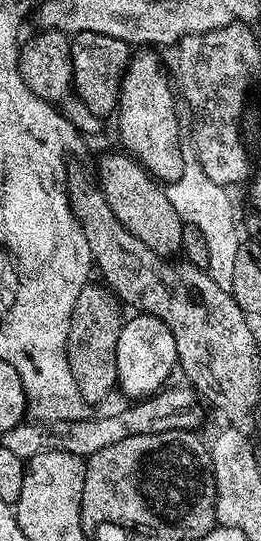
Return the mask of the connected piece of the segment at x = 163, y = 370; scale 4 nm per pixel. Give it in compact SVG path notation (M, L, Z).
M134 313L123 322L120 329L120 341L116 341L116 373L118 374L118 387L127 395L130 401L149 399L167 386L169 377L176 371L178 354L176 353L176 337L172 337L172 329L160 321L160 317Z

